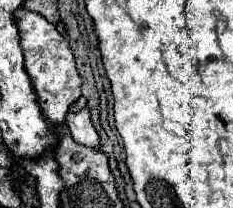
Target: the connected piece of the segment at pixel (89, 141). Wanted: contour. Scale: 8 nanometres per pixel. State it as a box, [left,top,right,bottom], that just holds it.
[67,107,99,147]

